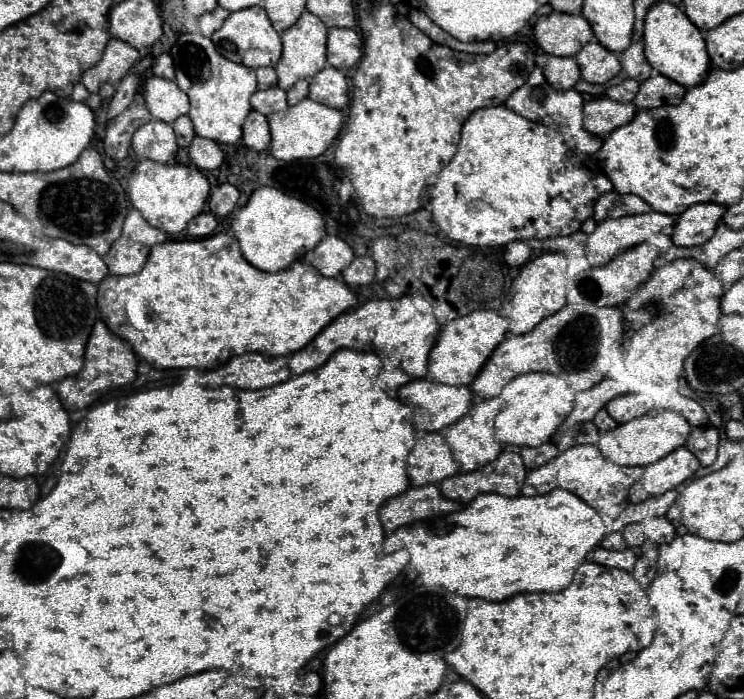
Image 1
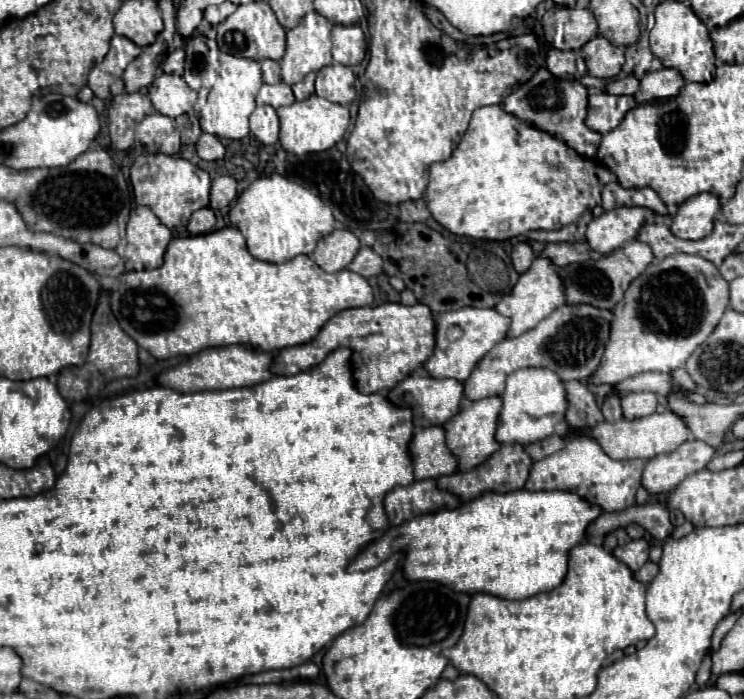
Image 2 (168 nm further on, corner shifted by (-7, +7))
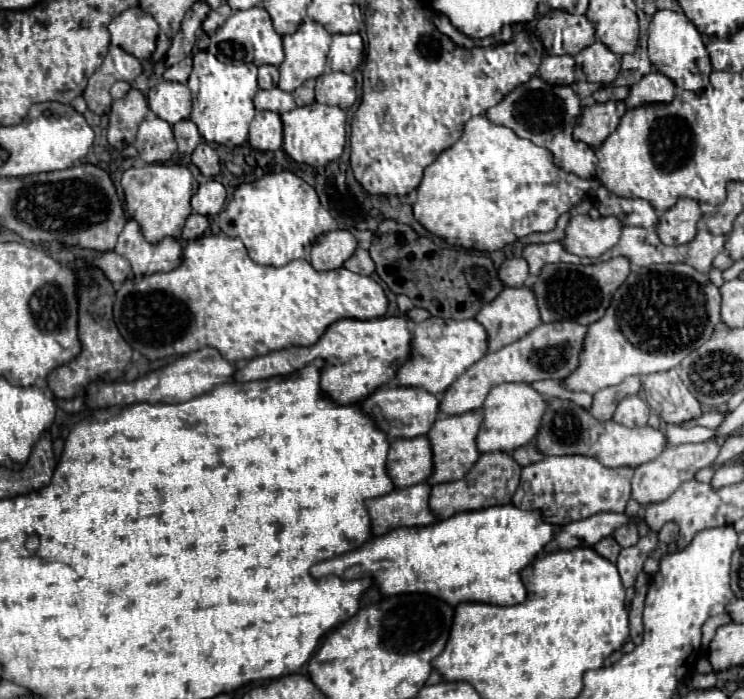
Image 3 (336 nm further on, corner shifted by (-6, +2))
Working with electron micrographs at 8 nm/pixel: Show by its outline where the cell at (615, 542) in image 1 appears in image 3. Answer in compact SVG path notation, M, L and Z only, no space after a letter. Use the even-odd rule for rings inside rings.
M605 537L603 541L595 543L595 545L593 545L593 549L595 549L601 557L609 559L611 563L615 563L615 561L617 561L617 555L619 555L619 551L621 551L619 543L617 543L613 537Z

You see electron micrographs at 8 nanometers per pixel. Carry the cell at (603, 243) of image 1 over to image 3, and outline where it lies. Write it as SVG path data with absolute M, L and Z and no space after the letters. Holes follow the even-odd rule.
M575 215L559 243L567 253L579 257L601 257L619 241L619 233L621 225L617 217L591 219L589 215Z

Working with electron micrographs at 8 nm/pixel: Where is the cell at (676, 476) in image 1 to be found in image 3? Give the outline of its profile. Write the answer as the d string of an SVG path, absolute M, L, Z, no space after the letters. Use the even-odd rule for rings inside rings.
M707 439L703 443L685 443L685 445L667 445L663 453L649 463L643 463L635 467L633 479L631 479L631 497L639 505L651 505L665 501L681 483L695 477L695 473L703 467L709 467L713 459L719 453L719 445L715 439Z

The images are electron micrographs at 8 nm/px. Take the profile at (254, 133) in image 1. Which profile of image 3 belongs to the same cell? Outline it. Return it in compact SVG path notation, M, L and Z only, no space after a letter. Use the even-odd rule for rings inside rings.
M257 111L249 127L249 143L261 151L277 151L283 145L283 123L279 113Z

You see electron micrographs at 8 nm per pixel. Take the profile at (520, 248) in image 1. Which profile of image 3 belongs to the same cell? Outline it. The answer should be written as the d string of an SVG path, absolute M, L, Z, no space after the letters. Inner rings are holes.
M511 257L511 259L505 259L503 265L499 267L499 279L503 283L503 287L523 287L525 285L525 279L529 277L529 267L525 263L525 259L519 259L519 257Z

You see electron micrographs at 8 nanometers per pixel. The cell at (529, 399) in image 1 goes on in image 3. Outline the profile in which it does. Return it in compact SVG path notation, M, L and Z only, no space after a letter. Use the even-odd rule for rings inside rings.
M503 383L489 391L483 403L483 423L477 433L477 449L479 453L503 451L511 453L517 447L523 447L533 441L539 431L539 417L543 417L543 409L547 407L545 399L529 387L529 383Z

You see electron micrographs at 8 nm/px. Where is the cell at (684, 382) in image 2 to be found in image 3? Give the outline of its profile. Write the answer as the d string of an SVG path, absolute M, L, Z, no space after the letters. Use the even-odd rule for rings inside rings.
M675 369L647 375L643 391L649 407L659 413L665 423L679 425L685 419L701 415L699 401L695 401Z

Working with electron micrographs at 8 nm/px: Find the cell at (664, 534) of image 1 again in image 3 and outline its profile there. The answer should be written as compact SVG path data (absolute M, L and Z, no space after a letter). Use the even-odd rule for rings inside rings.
M597 513L583 521L561 525L543 551L551 553L559 549L575 549L575 547L585 547L585 545L593 547L603 537L609 537L619 525L625 525L629 521L637 523L637 519L631 519L623 513Z

